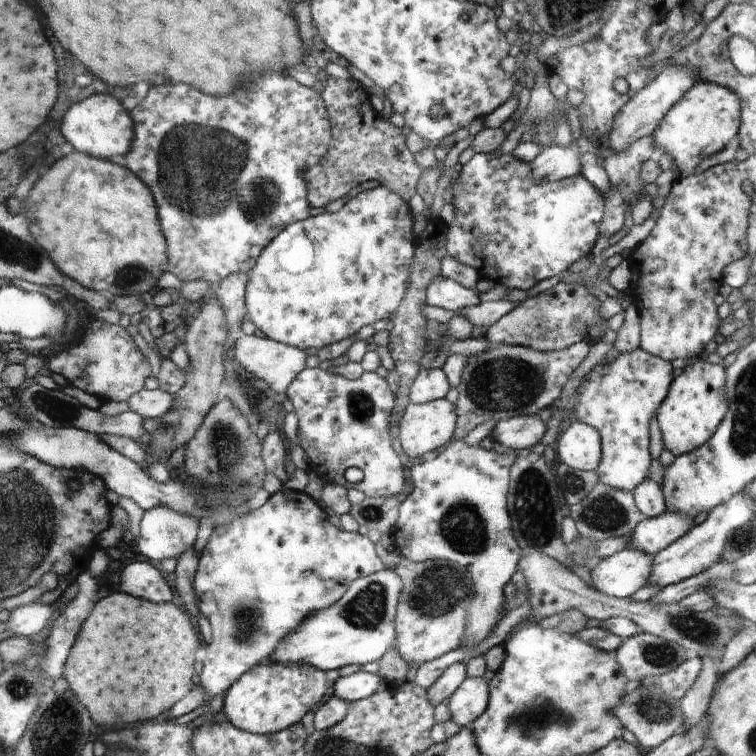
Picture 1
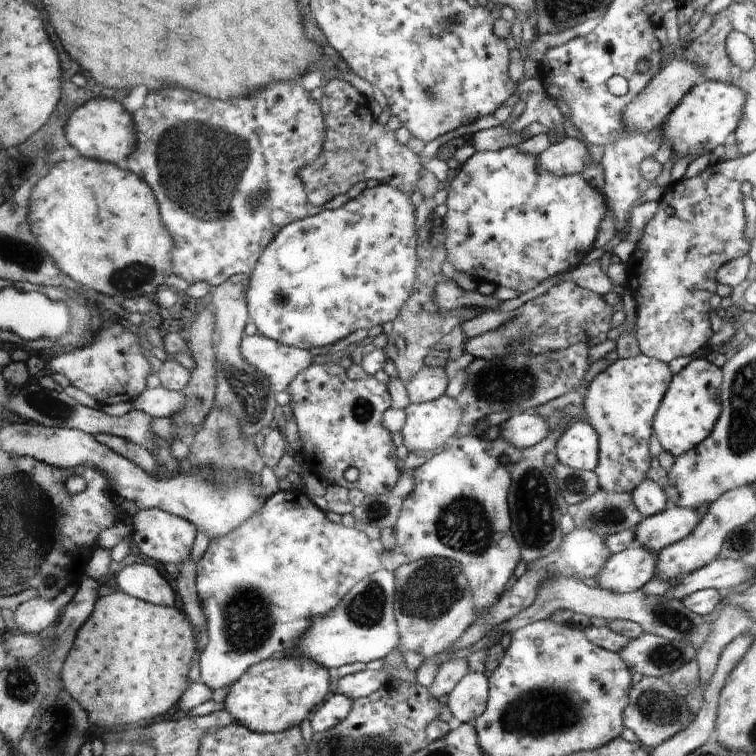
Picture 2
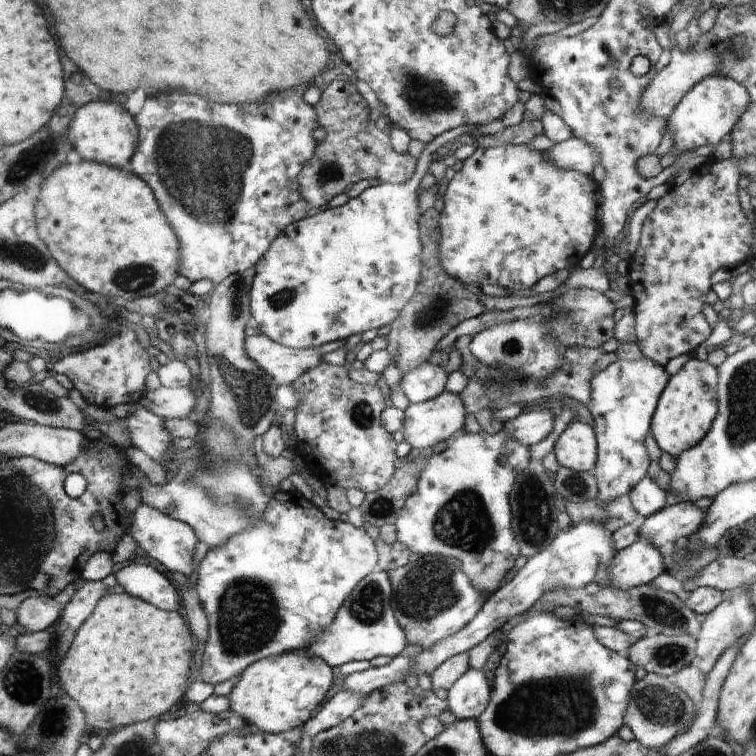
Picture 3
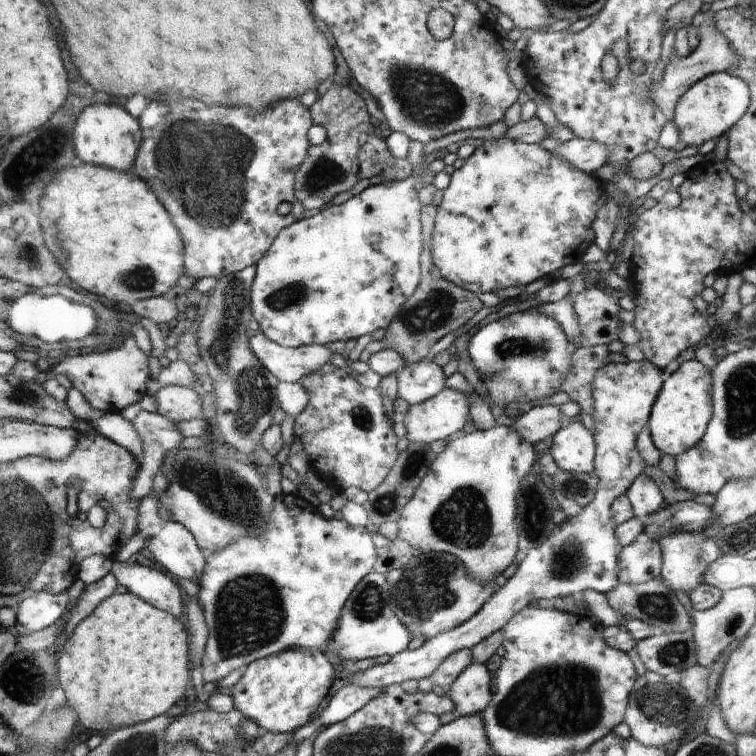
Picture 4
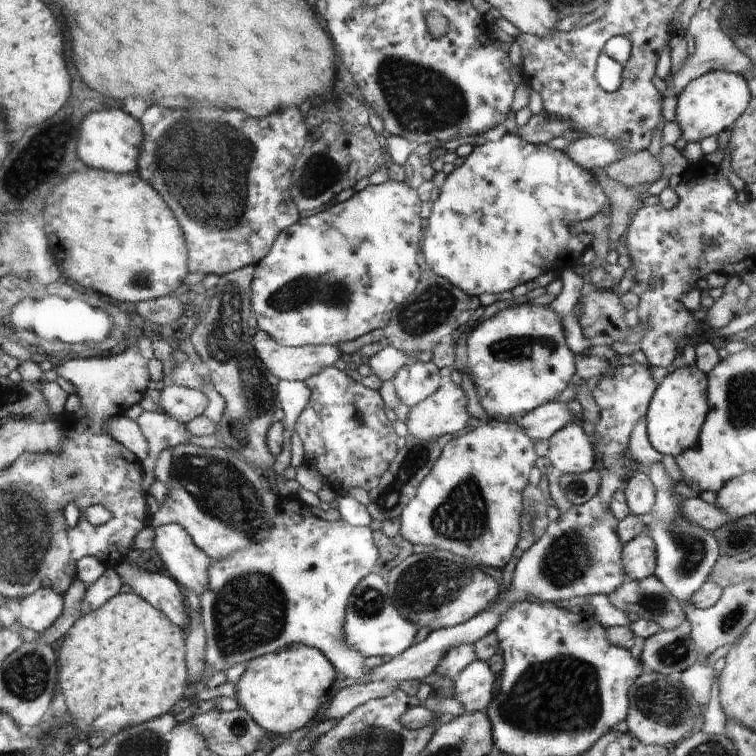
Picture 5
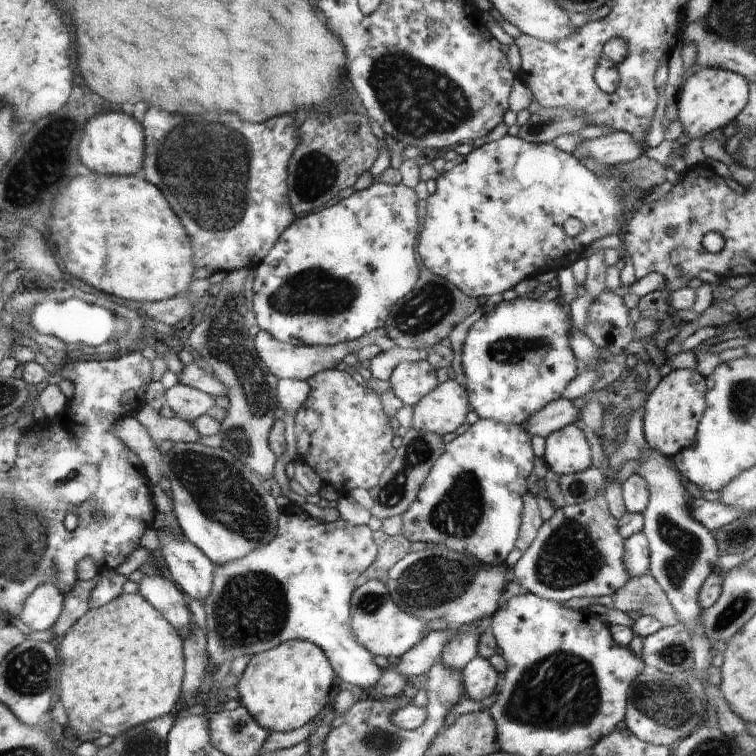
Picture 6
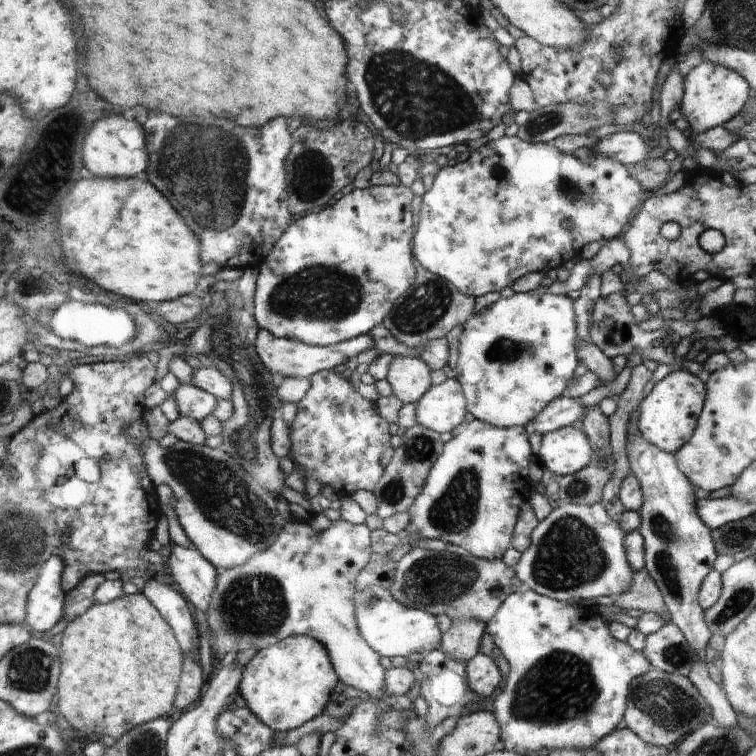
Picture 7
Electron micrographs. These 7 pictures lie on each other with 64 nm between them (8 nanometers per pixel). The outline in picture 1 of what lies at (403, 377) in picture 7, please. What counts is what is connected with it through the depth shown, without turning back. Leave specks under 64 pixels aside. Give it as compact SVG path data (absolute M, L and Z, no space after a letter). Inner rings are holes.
M420 369L409 388L409 402L426 404L445 399L450 392L449 382L442 369Z

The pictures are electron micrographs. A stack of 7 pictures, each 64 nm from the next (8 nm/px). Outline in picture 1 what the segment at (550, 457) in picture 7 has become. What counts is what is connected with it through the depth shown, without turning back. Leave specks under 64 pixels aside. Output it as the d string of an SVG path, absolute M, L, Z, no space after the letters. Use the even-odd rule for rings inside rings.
M572 422L556 442L560 460L573 469L595 471L602 458L601 438L589 424Z

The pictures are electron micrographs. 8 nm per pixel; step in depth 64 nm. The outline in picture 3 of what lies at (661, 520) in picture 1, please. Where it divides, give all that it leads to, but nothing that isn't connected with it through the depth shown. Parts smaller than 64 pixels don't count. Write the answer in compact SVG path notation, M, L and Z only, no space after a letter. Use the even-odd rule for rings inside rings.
M695 503L668 504L660 512L645 517L639 536L650 546L665 550L696 534L704 522L704 517L702 510Z

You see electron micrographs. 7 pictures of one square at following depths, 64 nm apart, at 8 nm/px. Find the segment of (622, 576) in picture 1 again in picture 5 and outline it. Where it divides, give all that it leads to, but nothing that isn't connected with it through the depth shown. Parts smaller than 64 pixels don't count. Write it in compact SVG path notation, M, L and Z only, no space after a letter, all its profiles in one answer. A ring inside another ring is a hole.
M644 531L624 545L621 554L623 578L628 581L644 580L656 572L656 548Z

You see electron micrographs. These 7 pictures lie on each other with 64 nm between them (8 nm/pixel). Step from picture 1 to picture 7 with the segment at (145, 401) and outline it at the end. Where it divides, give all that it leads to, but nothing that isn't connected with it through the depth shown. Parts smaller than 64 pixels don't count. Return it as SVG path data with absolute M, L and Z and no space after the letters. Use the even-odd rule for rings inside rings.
M180 384L174 387L171 393L170 396L175 401L180 416L192 418L199 423L212 414L219 401L209 392L191 384Z

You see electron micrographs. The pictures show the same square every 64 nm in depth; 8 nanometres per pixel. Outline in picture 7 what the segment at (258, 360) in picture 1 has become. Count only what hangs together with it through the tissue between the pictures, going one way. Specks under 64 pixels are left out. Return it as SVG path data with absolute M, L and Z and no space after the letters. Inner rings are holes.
M258 329L254 344L260 360L265 364L270 374L280 374L286 379L291 377L310 378L318 372L332 371L334 366L346 363L348 360L352 360L352 358L357 358L360 352L368 350L370 346L374 346L374 342L372 342L372 338L368 334L330 346L318 346L292 339L276 338L276 336L264 329Z

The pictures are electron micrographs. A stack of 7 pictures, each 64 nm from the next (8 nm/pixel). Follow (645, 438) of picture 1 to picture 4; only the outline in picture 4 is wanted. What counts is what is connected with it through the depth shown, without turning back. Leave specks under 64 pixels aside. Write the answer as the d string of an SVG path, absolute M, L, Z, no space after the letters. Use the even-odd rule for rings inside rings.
M645 359L624 363L612 361L602 366L596 372L591 386L594 399L595 473L598 475L598 488L592 502L581 507L580 514L556 525L542 546L529 550L526 558L517 566L516 573L504 586L498 587L470 620L454 630L440 632L438 636L425 640L416 650L399 652L385 664L352 673L350 683L360 688L384 688L431 677L436 667L448 656L459 650L471 650L484 638L501 630L514 614L518 614L524 606L530 606L533 600L579 596L592 589L606 594L615 588L619 583L616 574L622 546L615 535L610 508L612 502L625 494L646 468L646 460L640 456L636 440L642 428L648 426L652 406L664 384L662 371Z

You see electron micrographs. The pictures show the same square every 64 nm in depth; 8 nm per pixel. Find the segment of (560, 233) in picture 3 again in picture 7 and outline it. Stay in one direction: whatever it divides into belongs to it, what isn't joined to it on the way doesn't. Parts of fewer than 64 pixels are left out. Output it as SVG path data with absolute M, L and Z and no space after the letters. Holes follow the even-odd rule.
M504 136L495 141L489 141L471 152L469 158L454 166L441 166L440 172L436 174L434 183L422 196L420 205L419 221L415 223L414 236L412 237L413 252L416 260L432 274L443 277L451 282L462 294L466 296L483 296L488 292L501 292L506 286L512 286L518 278L531 272L547 272L552 267L562 267L568 260L578 258L581 249L586 244L608 240L619 236L624 230L626 223L630 223L636 206L642 200L642 186L638 180L634 180L628 172L628 167L612 158L595 154L590 162L582 162L576 156L558 150L554 145L530 143L520 140L518 137Z

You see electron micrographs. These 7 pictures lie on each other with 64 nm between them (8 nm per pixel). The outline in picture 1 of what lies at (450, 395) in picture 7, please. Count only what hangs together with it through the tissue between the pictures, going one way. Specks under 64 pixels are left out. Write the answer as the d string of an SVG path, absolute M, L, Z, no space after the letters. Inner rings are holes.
M446 399L433 400L426 404L408 403L406 412L398 425L397 438L401 443L404 454L410 459L429 457L442 448L445 448L454 434L456 428L456 407Z

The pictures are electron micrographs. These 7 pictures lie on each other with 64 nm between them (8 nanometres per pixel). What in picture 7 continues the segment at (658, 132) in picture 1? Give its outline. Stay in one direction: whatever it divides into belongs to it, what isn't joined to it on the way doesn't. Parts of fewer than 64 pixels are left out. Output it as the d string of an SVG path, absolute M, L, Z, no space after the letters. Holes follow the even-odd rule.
M701 60L684 79L684 92L679 111L690 129L700 134L710 128L722 126L734 116L738 116L738 113L745 109L750 92L749 84L735 70Z

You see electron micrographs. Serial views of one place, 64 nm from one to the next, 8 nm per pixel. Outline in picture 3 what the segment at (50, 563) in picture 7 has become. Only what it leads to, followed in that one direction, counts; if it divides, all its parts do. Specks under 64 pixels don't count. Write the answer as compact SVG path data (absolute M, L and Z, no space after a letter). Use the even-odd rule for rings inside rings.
M73 585L65 588L64 591L59 592L57 595L40 595L26 598L20 603L20 606L15 611L15 623L23 626L28 632L43 631L52 628L65 612L65 608L70 602L76 589Z

